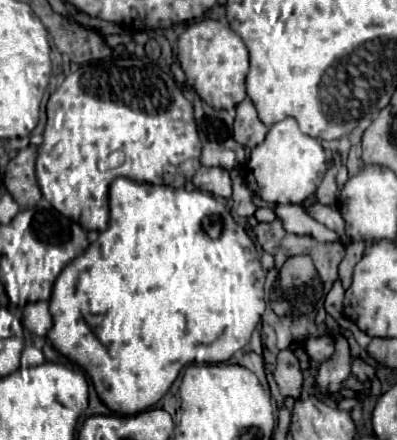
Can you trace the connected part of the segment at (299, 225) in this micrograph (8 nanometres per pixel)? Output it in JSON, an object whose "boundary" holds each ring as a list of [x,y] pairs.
{"boundary":[[[275,205],[275,213],[283,223],[283,229],[293,235],[307,235],[317,241],[339,241],[339,235],[325,225],[317,223],[313,217],[303,213],[299,205]]]}

